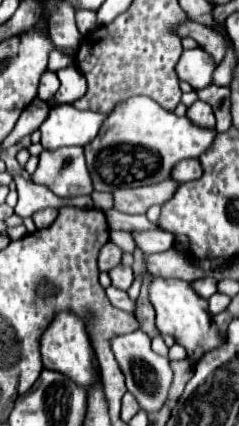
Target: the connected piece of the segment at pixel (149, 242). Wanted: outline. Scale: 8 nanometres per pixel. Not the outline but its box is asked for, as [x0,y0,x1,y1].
[131,230,173,254]

